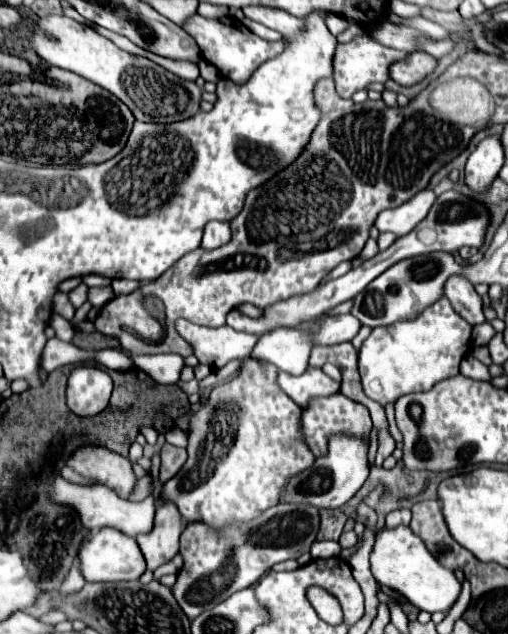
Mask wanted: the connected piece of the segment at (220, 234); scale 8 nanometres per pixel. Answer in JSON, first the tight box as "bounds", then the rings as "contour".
{"bounds":[201,221,231,249],"contour":[[[209,221],[205,225],[201,247],[205,247],[205,249],[217,249],[217,247],[225,245],[229,239],[231,239],[229,223],[225,223],[225,221]]]}

